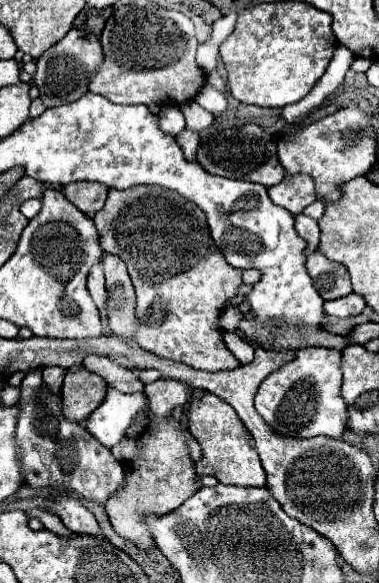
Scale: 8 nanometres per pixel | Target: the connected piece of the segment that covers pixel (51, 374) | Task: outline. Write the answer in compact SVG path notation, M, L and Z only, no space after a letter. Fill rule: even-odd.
M45 367L43 369L43 381L47 381L47 385L51 385L51 389L55 389L59 393L61 383L65 377L65 369L63 367Z

